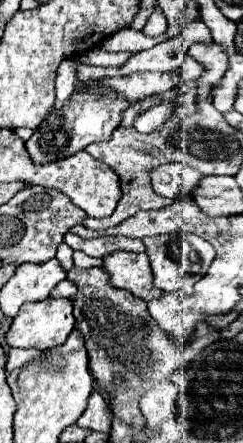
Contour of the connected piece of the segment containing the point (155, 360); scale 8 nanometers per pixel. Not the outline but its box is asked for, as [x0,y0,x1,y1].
[67,268,221,426]

